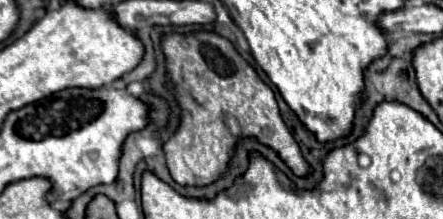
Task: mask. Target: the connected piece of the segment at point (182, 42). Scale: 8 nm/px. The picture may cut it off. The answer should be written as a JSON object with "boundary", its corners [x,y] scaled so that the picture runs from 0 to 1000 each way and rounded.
{"boundary":[[[445,142],[431,160],[377,160],[368,169],[368,233],[377,260],[377,315],[381,352],[395,370],[395,425],[404,443],[409,498],[413,498],[413,562],[400,589],[395,626],[386,626],[372,653],[372,717],[377,717],[377,763],[395,836],[413,854],[463,854],[476,845],[481,826],[508,808],[521,772],[521,726],[526,726],[526,680],[535,671],[544,626],[576,626],[589,662],[603,662],[616,680],[625,708],[634,699],[634,726],[643,753],[661,781],[670,808],[693,808],[702,790],[702,753],[684,726],[679,680],[661,616],[652,607],[648,571],[639,562],[630,525],[625,461],[616,443],[616,416],[585,361],[576,315],[530,233],[521,187],[508,169],[476,151],[476,142]]]}

